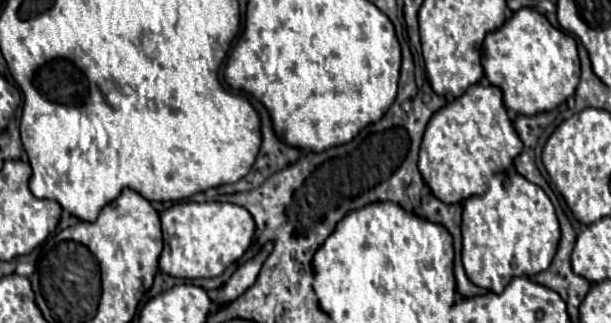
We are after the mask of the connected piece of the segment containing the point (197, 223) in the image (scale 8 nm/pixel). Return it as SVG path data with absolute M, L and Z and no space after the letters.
M178 202L160 215L160 221L164 232L160 270L188 280L222 276L230 264L244 256L256 232L256 222L244 206L222 202Z

